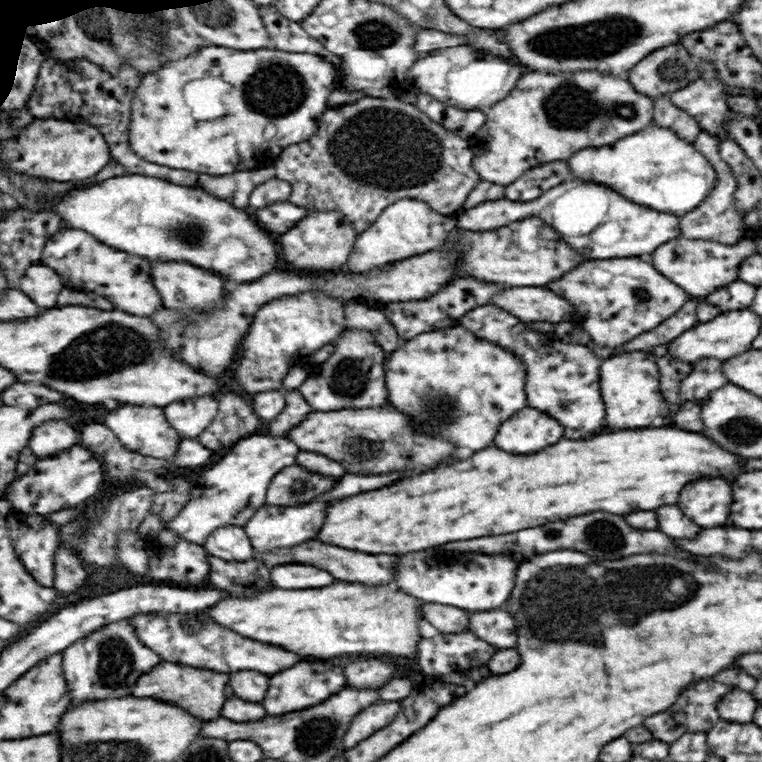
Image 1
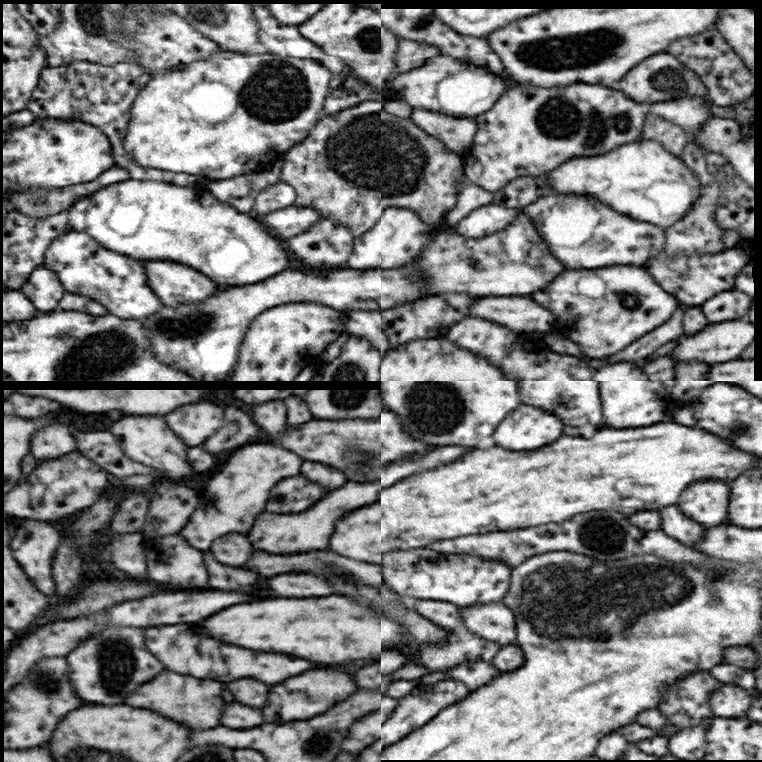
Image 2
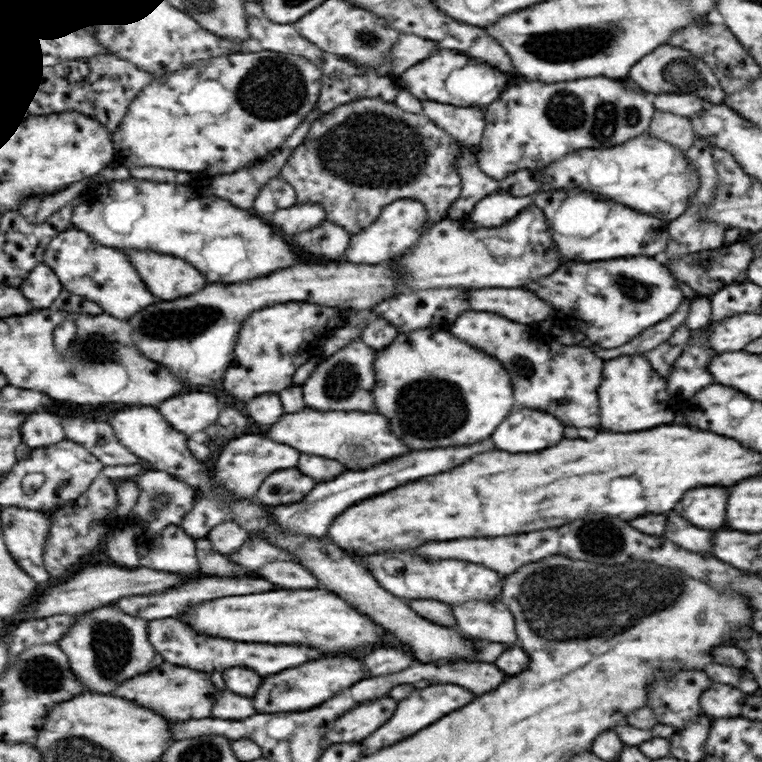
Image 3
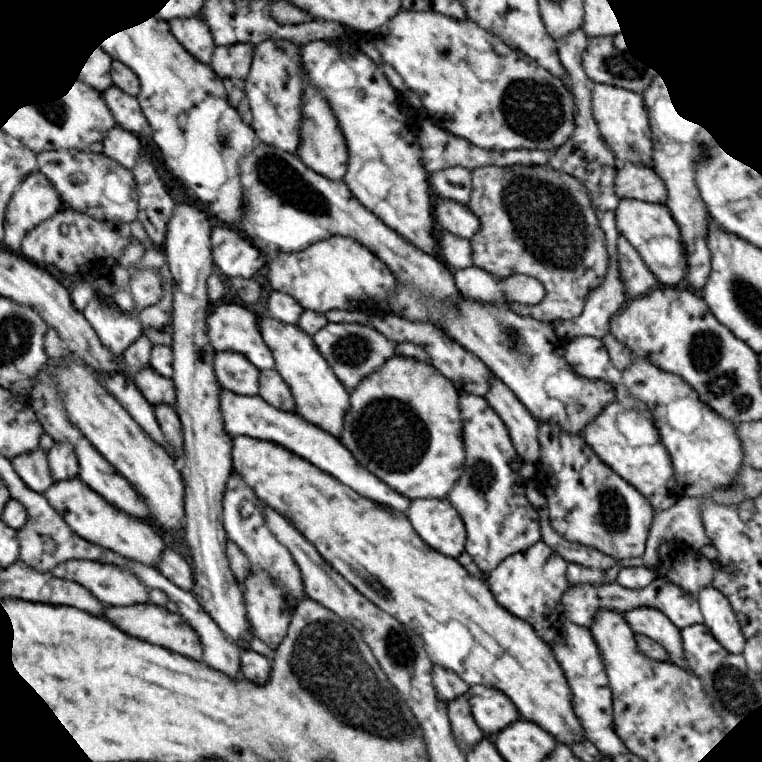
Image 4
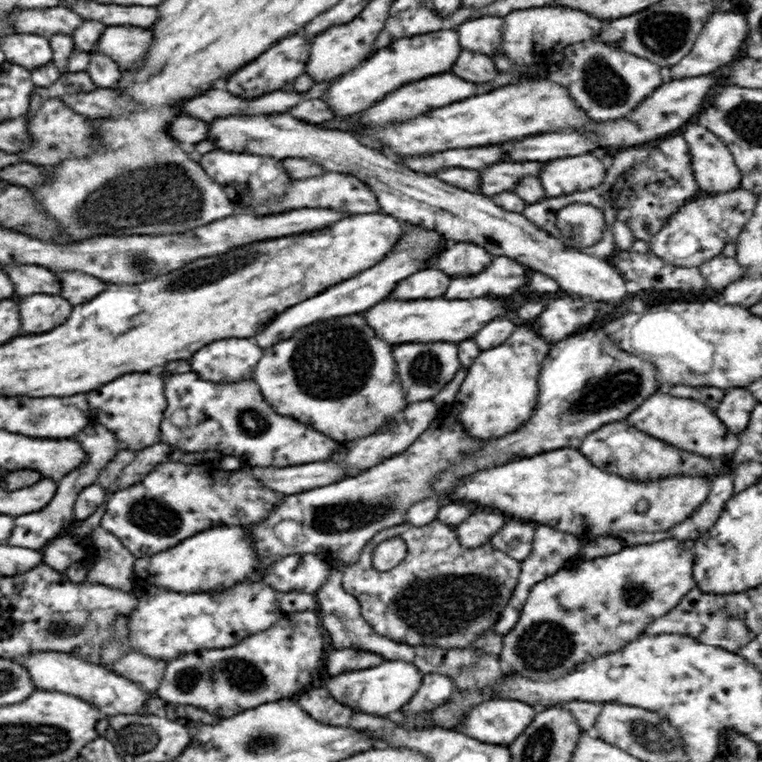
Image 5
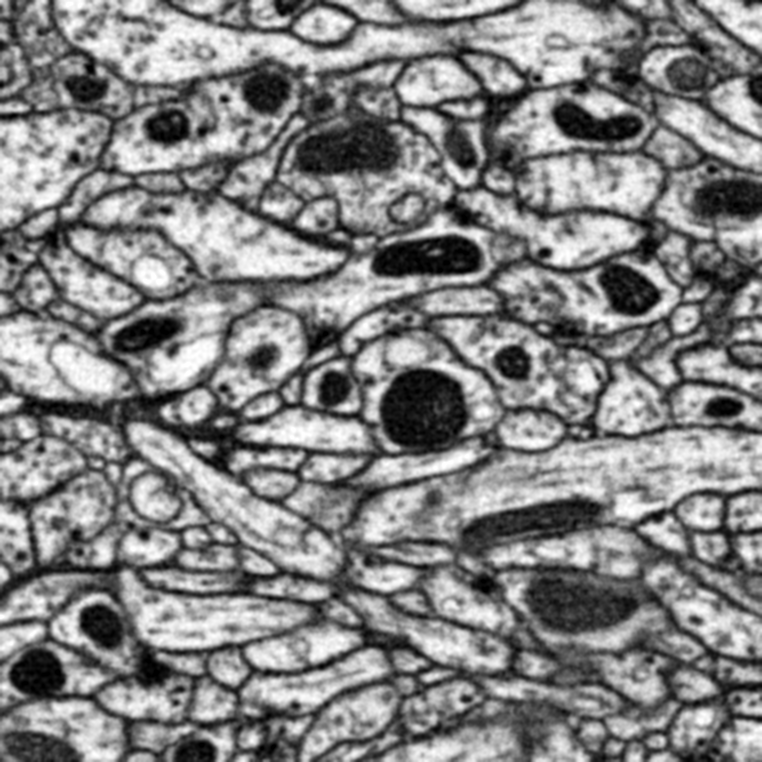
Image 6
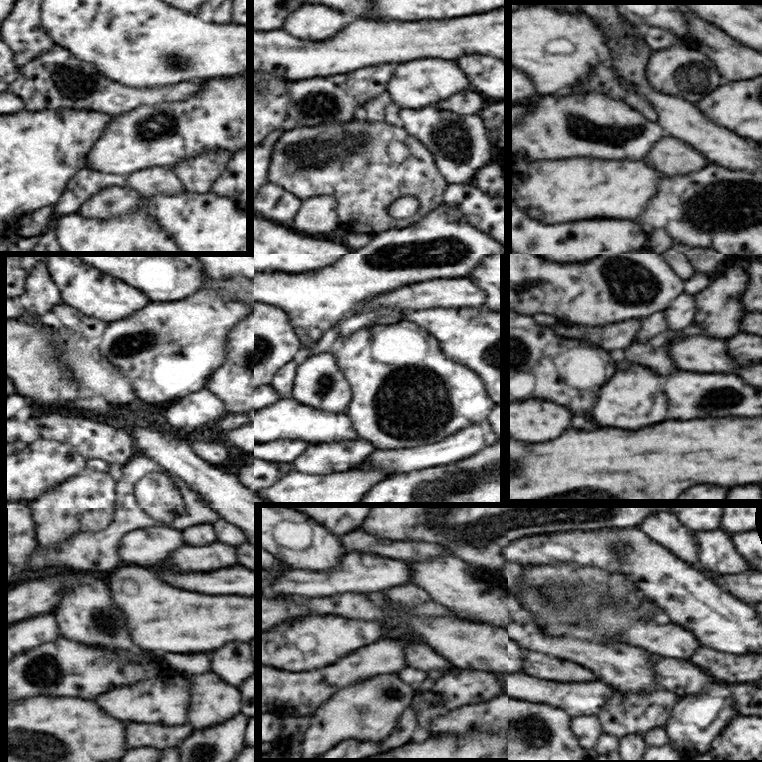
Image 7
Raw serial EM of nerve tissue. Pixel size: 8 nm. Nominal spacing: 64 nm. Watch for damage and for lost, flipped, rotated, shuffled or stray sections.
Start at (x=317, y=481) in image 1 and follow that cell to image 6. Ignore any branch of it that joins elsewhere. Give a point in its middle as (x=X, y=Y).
(x=271, y=484)

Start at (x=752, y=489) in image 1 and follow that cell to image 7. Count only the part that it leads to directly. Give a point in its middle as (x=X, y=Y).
(x=745, y=513)

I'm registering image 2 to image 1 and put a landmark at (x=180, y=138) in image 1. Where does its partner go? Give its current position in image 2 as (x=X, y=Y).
(x=182, y=141)

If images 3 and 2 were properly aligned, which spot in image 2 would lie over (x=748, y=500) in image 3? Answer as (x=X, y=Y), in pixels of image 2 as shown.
(x=748, y=498)

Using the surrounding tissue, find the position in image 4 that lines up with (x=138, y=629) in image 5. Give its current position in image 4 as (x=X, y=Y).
(x=716, y=469)

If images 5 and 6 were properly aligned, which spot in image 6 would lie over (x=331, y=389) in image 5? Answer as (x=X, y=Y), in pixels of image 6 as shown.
(x=432, y=382)

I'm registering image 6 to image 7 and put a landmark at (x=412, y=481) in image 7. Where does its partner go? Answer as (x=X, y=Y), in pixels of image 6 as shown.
(x=420, y=488)

